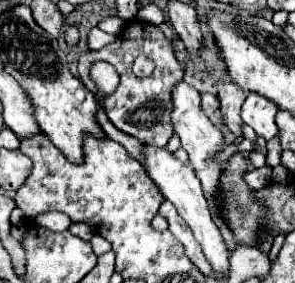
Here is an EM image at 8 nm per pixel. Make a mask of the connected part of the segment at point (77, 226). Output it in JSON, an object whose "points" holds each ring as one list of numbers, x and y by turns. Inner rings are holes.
{"points":[[72,223,69,227,69,231,73,235,89,241,94,236,94,232,92,232,90,226,84,223]]}

